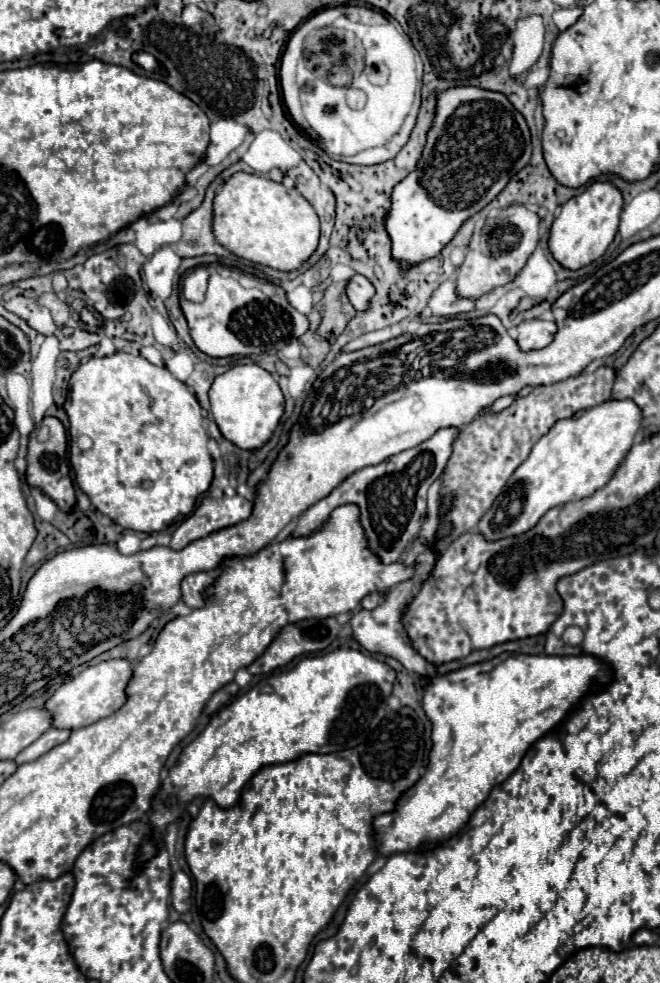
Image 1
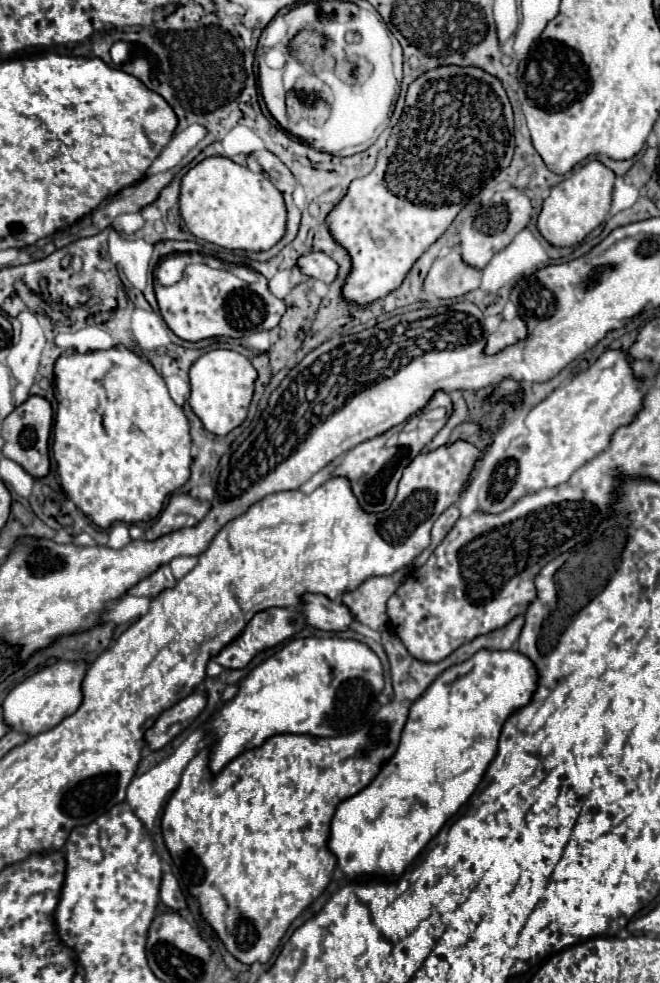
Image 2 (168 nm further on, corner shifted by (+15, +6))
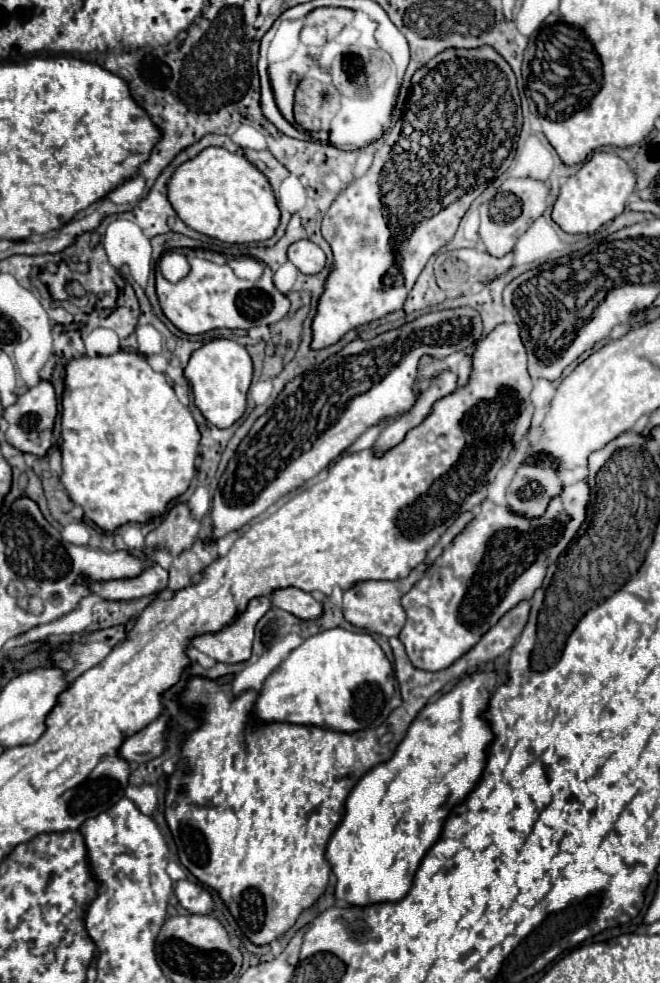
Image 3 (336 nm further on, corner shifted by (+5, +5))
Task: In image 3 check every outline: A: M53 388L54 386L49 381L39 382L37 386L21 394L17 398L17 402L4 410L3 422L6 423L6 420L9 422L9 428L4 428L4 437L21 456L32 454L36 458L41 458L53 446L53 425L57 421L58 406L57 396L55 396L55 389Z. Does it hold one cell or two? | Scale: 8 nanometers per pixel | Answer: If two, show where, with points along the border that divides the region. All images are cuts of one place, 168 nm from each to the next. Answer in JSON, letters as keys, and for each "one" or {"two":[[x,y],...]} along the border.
{"A":"one"}

